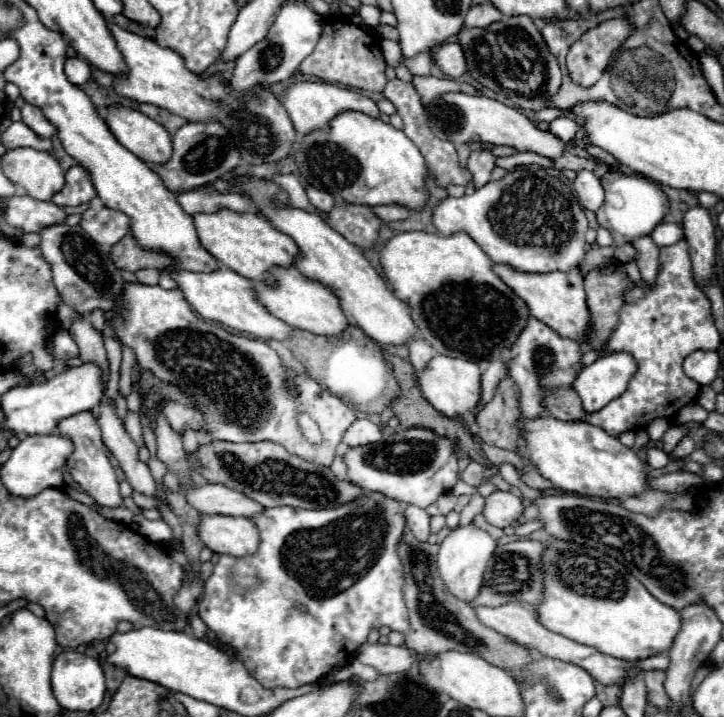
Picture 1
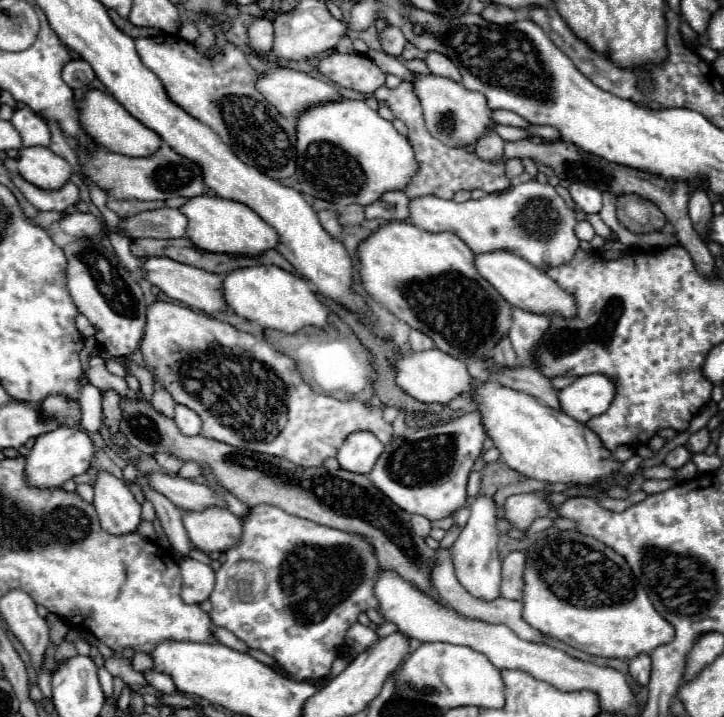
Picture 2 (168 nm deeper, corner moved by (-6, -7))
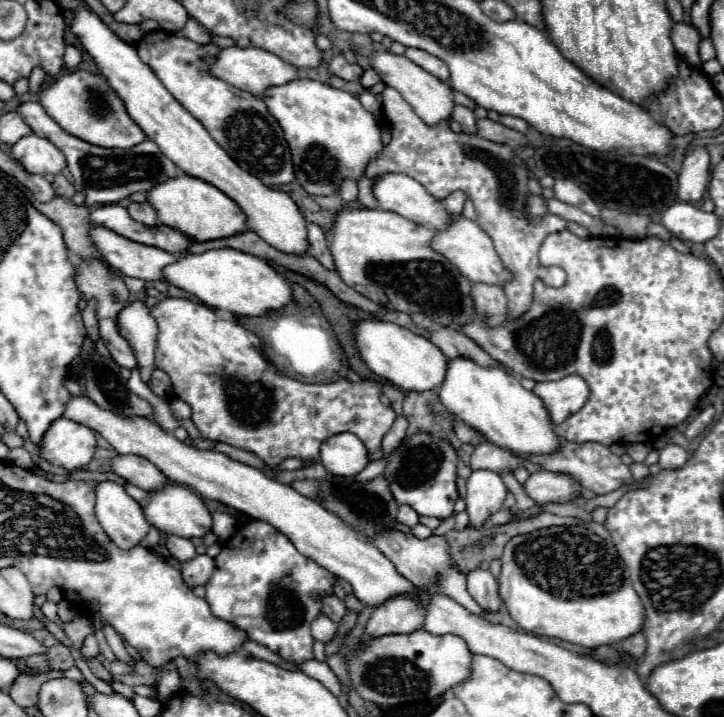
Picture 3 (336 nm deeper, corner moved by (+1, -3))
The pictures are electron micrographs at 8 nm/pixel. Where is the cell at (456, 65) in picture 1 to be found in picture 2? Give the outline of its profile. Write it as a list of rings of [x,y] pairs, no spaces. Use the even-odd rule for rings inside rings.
[[[429,52],[429,56],[425,58],[431,74],[435,76],[443,76],[443,78],[449,78],[449,80],[455,80],[455,82],[461,82],[461,72],[459,68],[443,54],[439,52]]]

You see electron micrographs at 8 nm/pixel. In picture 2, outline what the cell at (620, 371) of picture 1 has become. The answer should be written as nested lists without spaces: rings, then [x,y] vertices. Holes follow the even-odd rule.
[[[603,374],[579,376],[571,386],[559,394],[561,408],[577,422],[589,422],[593,416],[603,414],[615,398],[615,382]]]

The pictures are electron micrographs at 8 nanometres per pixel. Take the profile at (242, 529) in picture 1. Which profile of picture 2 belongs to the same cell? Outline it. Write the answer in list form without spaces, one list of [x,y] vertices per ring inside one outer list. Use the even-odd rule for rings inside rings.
[[[207,508],[203,512],[185,512],[183,522],[193,546],[205,554],[227,552],[235,548],[235,544],[239,544],[239,536],[243,536],[243,520],[231,514],[229,510],[221,510],[221,508]]]

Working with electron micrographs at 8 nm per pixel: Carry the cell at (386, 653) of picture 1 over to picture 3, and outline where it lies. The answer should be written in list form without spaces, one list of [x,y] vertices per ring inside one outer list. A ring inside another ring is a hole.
[[[334,594],[320,596],[320,604],[322,604],[322,614],[326,614],[334,622],[340,622],[344,618],[344,614],[346,614],[344,602]]]

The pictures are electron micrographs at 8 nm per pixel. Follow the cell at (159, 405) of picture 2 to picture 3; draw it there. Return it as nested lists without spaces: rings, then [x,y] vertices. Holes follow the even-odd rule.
[[[134,300],[120,310],[116,324],[118,324],[120,336],[124,336],[130,348],[134,350],[134,356],[140,364],[142,380],[148,382],[154,370],[154,350],[156,350],[156,336],[158,336],[154,316],[150,314],[144,302]]]

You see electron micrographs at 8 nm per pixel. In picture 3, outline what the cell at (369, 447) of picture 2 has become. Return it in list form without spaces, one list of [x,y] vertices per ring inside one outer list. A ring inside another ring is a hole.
[[[352,432],[334,434],[320,446],[324,468],[336,476],[356,476],[368,464],[366,446]]]

